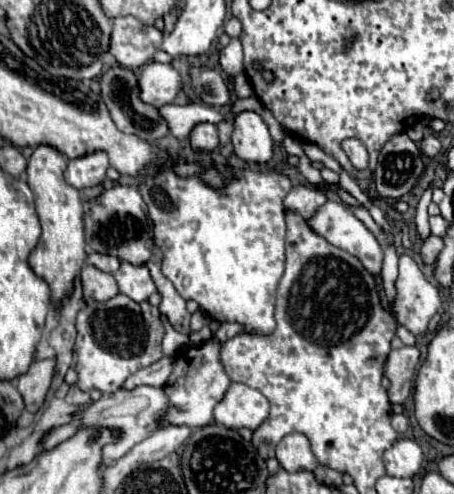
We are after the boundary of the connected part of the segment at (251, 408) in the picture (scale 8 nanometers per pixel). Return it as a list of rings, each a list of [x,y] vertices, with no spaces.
[[[233,382],[225,398],[215,406],[213,414],[215,420],[225,428],[255,430],[267,420],[269,402],[259,390]]]

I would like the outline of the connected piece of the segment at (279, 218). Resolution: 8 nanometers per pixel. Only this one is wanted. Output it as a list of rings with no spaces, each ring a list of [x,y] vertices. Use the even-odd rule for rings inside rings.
[[[219,166],[239,178],[229,184],[227,192],[217,192],[203,184],[197,176],[179,178],[173,172],[157,172],[141,184],[141,196],[149,206],[153,220],[153,240],[163,250],[161,272],[173,282],[185,300],[195,300],[219,324],[237,322],[249,334],[271,334],[275,330],[275,294],[285,268],[285,208],[283,198],[291,190],[291,182],[283,174],[253,172],[249,168],[235,170]]]

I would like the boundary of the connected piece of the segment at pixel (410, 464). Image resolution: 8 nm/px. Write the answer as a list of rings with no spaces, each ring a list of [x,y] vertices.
[[[399,438],[383,454],[383,464],[385,464],[389,476],[411,478],[413,474],[419,472],[421,462],[423,462],[423,450],[411,438]]]

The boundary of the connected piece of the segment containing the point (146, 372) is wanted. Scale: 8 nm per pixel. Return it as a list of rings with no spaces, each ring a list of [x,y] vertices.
[[[163,356],[155,364],[149,364],[149,366],[141,368],[139,372],[131,374],[125,380],[123,386],[125,388],[135,388],[135,386],[141,386],[141,384],[147,384],[147,386],[165,386],[171,370],[173,370],[173,356]]]

